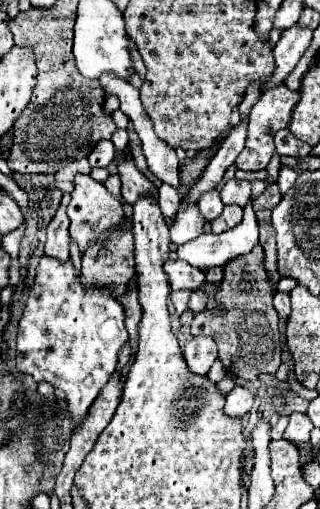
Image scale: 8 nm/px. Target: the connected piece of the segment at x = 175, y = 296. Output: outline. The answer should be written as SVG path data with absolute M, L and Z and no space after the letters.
M178 290L178 292L172 292L172 294L170 294L170 300L172 300L172 304L174 304L174 308L176 308L178 314L186 312L190 294L192 294L192 292L188 292L188 290Z

